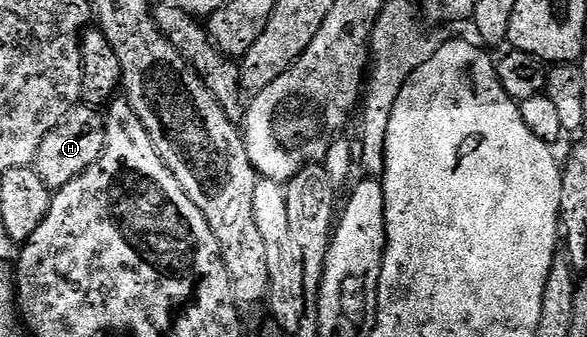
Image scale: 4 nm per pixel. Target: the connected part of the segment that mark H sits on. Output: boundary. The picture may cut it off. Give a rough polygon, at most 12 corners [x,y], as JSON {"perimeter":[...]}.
{"perimeter":[[73,107],[40,143],[33,168],[68,185],[104,153],[101,110]]}

